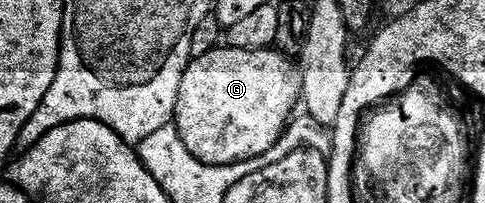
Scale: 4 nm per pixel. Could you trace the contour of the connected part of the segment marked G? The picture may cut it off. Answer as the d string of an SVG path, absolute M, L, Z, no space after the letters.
M219 46L202 56L193 57L186 67L186 73L182 75L180 82L172 123L184 146L188 146L188 150L200 162L212 166L239 164L272 149L287 129L295 111L294 103L297 105L299 100L299 69L291 57L269 48L240 50Z

